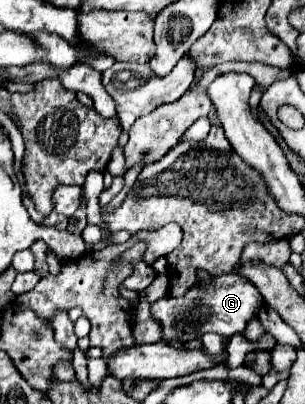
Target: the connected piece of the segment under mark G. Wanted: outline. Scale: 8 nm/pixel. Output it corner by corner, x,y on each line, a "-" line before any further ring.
230,272
212,276
210,282
202,280
196,282
184,296
180,298
160,298
154,304
150,304
152,318
162,328
162,342
190,342
196,338
202,338
206,332
220,334
224,338
238,334
246,328
246,324
254,318
254,312
262,304
262,296
256,290
256,286
246,280
244,276

